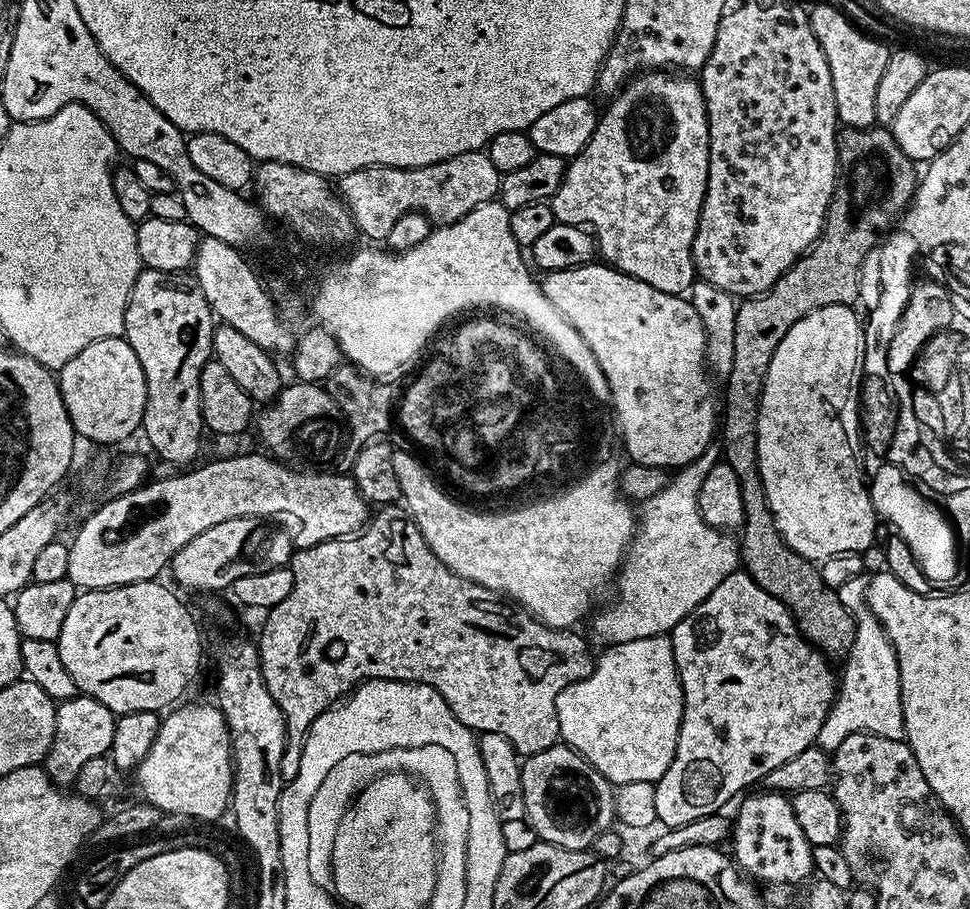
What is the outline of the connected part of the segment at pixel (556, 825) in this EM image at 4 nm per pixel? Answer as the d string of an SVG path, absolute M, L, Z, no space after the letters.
M557 742L546 750L527 757L521 763L520 769L522 770L522 794L524 795L522 812L543 843L557 844L559 848L582 852L591 849L592 843L604 831L607 833L613 827L611 824L617 819L617 793L614 791L614 786L602 773L594 770L594 766L586 757L577 754L567 744Z

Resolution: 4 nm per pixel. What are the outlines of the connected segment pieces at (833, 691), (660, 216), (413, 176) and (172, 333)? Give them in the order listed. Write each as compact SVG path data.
M737 570L722 582L718 582L718 586L714 586L712 593L693 612L686 614L686 618L682 618L682 622L678 622L678 626L672 628L670 635L674 650L674 662L684 691L684 721L680 724L674 758L670 762L666 774L662 774L662 778L655 783L656 819L665 829L686 826L687 823L694 822L695 819L706 818L707 815L719 813L726 809L724 807L732 799L735 801L745 790L759 785L771 771L776 770L783 763L790 762L795 755L802 753L807 748L813 747L818 738L818 730L822 730L822 724L826 722L828 712L832 708L833 702L836 701L838 691L838 676L837 673L832 673L833 665L828 657L823 652L819 652L803 636L796 626L796 619L792 616L792 611L782 602L778 602L778 598L774 598L774 594L762 590L762 586L758 586L758 582L754 582L754 578L749 572Z
M637 74L631 77L628 83L611 97L612 105L605 112L603 109L599 113L596 129L590 142L586 142L583 150L567 161L562 186L558 186L558 190L552 195L550 201L557 224L578 224L591 229L599 255L611 267L618 269L619 272L624 272L627 276L633 276L654 286L654 290L662 290L671 296L687 293L697 279L692 247L696 237L696 227L700 221L700 211L704 205L704 195L708 189L708 111L699 79L692 77L691 80L688 76L691 75Z
M487 151L467 152L458 154L454 158L446 158L442 162L434 162L430 166L421 168L383 168L382 166L370 166L362 170L354 170L350 174L339 177L338 195L348 207L352 215L352 222L356 225L356 231L362 237L369 236L369 241L387 241L390 229L394 222L402 218L407 212L422 212L433 225L443 226L452 224L462 219L470 210L482 206L488 200L497 199L500 190L500 171L490 162Z
M144 268L138 274L138 278L134 282L134 286L130 290L130 298L126 306L126 314L124 315L124 339L127 340L129 346L134 350L134 354L138 354L138 362L142 362L142 370L146 378L146 390L148 391L148 401L144 407L144 422L142 425L142 436L148 439L148 444L161 456L164 460L169 460L172 464L184 464L180 466L188 466L193 463L192 459L200 452L200 435L205 435L204 415L200 409L200 372L207 366L208 361L213 359L212 354L212 329L214 327L214 313L211 306L206 302L206 298L202 294L202 290L196 287L196 281L191 275L181 274L179 272L163 272L162 270L154 270L153 268Z

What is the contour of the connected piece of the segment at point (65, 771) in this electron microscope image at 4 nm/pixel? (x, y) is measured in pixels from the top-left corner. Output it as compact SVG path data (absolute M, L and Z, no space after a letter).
M78 694L56 704L56 725L50 750L42 761L42 767L57 786L72 786L78 772L90 758L111 753L117 717L92 696Z

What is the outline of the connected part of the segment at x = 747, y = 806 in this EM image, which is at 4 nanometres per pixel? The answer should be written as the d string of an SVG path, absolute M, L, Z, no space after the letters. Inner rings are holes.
M761 790L753 791L753 796L745 795L739 801L740 817L734 820L734 827L730 832L731 855L734 857L737 868L745 877L764 884L800 884L808 875L813 875L813 847L806 838L806 834L792 805L791 799L780 791Z

